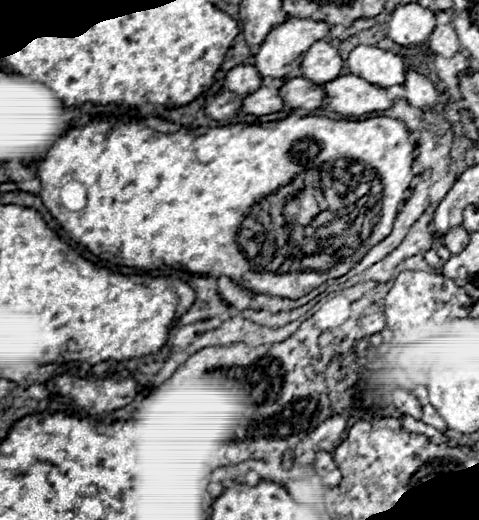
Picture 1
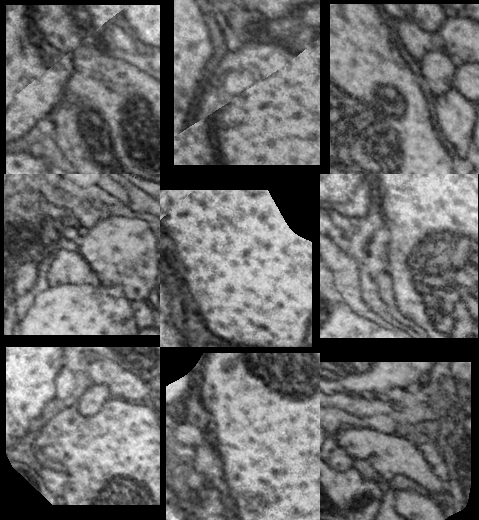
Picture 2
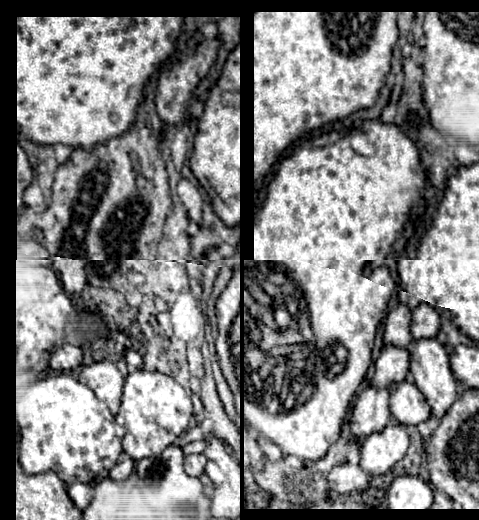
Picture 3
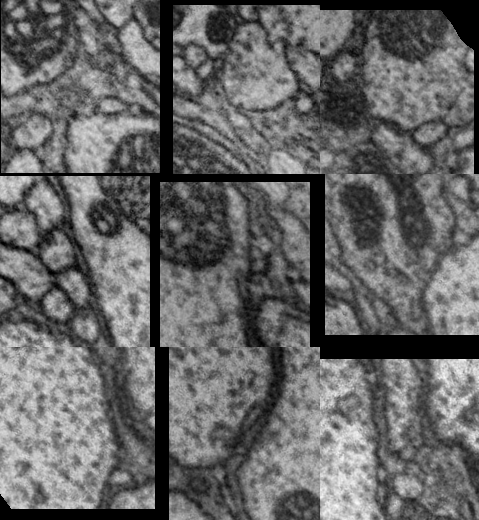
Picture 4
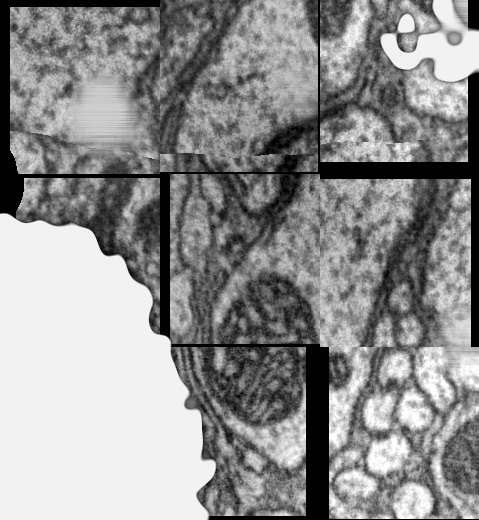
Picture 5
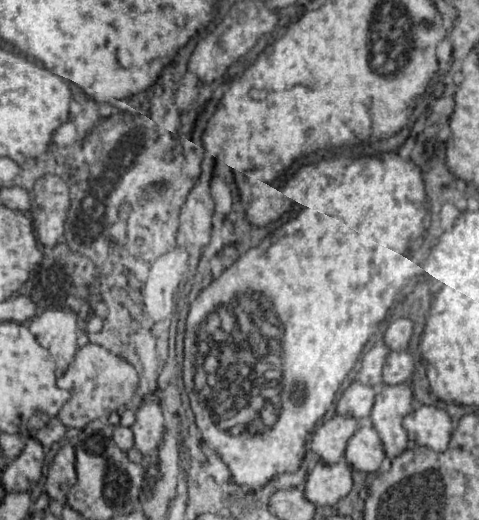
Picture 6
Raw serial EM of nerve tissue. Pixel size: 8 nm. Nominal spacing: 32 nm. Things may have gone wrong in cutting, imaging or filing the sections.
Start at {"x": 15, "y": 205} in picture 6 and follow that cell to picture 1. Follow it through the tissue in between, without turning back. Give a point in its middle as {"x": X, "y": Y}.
{"x": 325, "y": 466}

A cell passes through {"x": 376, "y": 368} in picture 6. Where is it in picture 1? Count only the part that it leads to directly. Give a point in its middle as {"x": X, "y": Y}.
{"x": 263, "y": 101}

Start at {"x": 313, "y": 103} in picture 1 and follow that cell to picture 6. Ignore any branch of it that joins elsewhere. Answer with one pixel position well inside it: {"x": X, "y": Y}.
{"x": 358, "y": 403}

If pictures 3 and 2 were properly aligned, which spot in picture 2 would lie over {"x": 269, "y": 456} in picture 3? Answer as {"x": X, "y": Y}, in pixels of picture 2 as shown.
{"x": 397, "y": 399}

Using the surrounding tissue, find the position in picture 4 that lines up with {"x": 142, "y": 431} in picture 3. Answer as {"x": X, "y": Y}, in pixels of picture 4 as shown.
{"x": 253, "y": 51}

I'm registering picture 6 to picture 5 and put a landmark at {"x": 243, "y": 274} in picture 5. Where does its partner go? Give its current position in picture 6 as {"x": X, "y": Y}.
{"x": 230, "y": 277}

